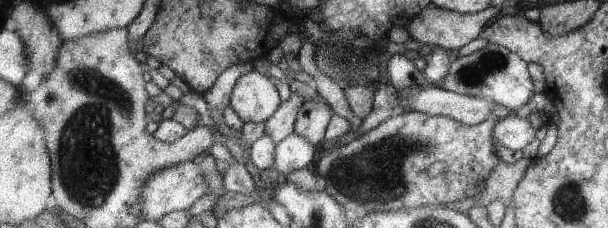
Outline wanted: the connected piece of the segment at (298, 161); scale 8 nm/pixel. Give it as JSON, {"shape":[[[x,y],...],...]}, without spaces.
{"shape":[[[294,132],[277,144],[274,175],[285,176],[312,164],[317,159],[320,148],[314,146],[306,137]]]}

